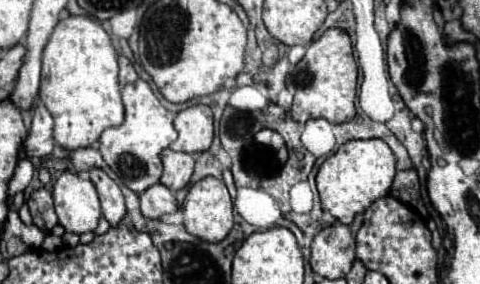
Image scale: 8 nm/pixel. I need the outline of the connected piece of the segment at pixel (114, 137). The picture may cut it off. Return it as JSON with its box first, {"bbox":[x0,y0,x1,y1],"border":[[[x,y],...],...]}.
{"bbox":[98,80,176,194],"border":[[[144,80],[120,86],[120,100],[126,108],[124,122],[118,128],[108,128],[102,132],[98,150],[104,162],[122,178],[122,182],[136,194],[142,194],[146,188],[158,184],[162,176],[160,152],[176,140],[176,128],[172,124],[172,114],[162,106]]]}

